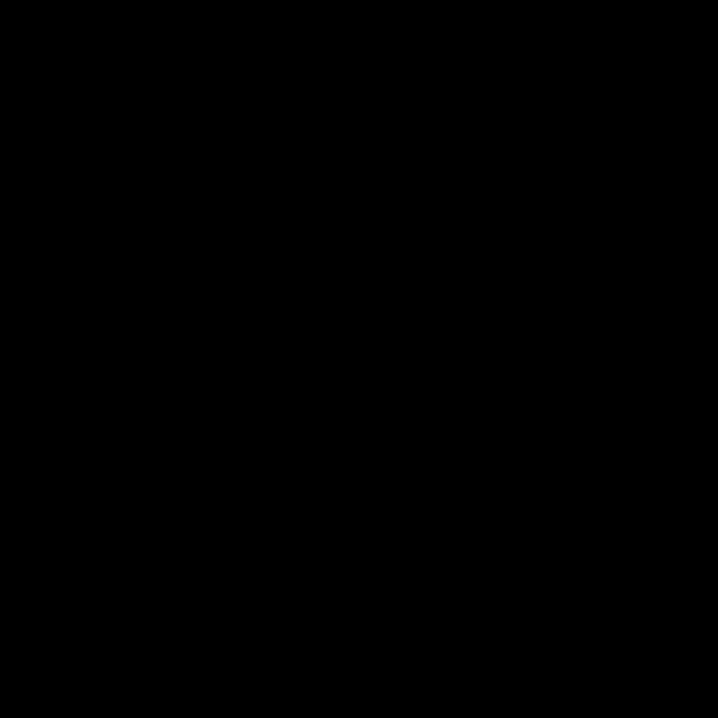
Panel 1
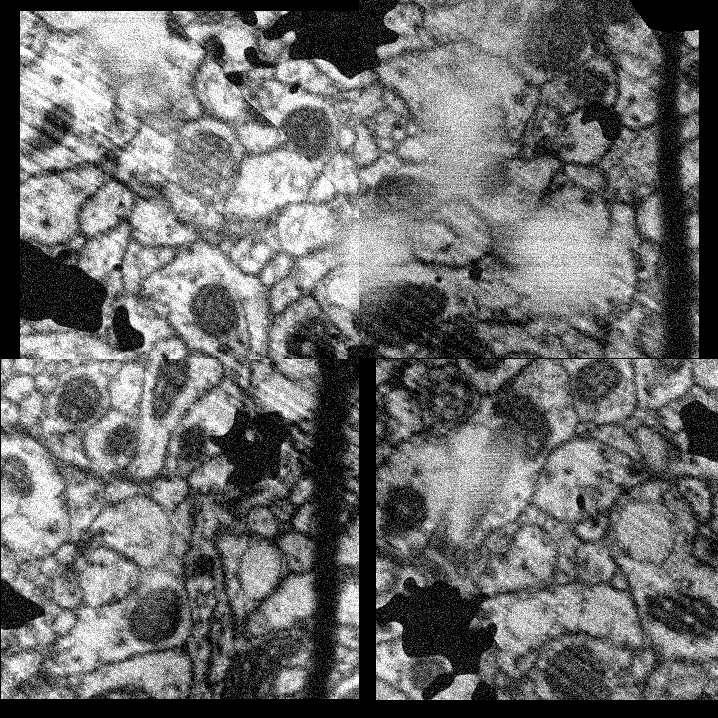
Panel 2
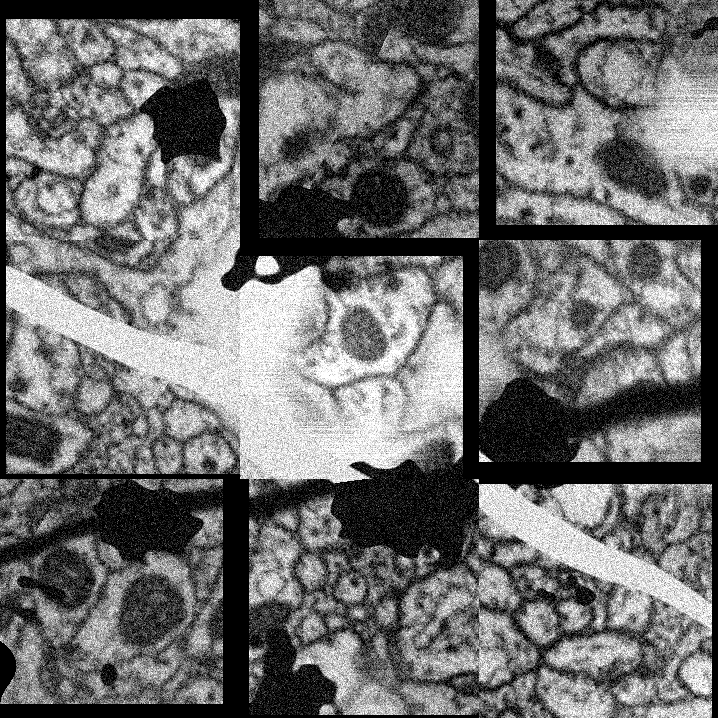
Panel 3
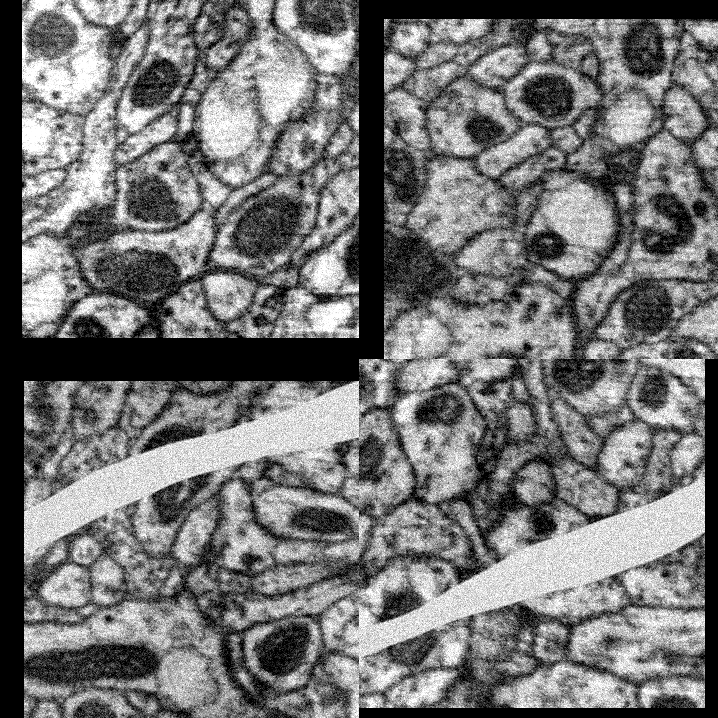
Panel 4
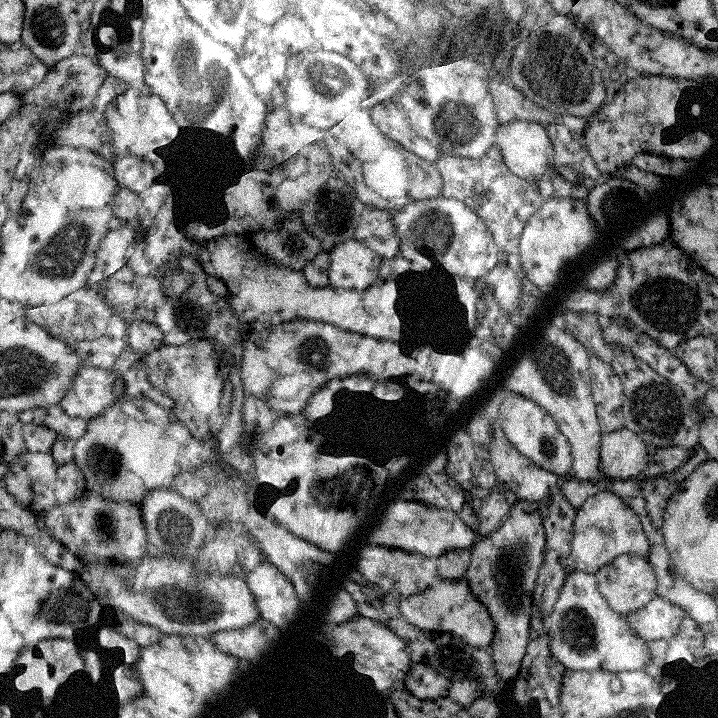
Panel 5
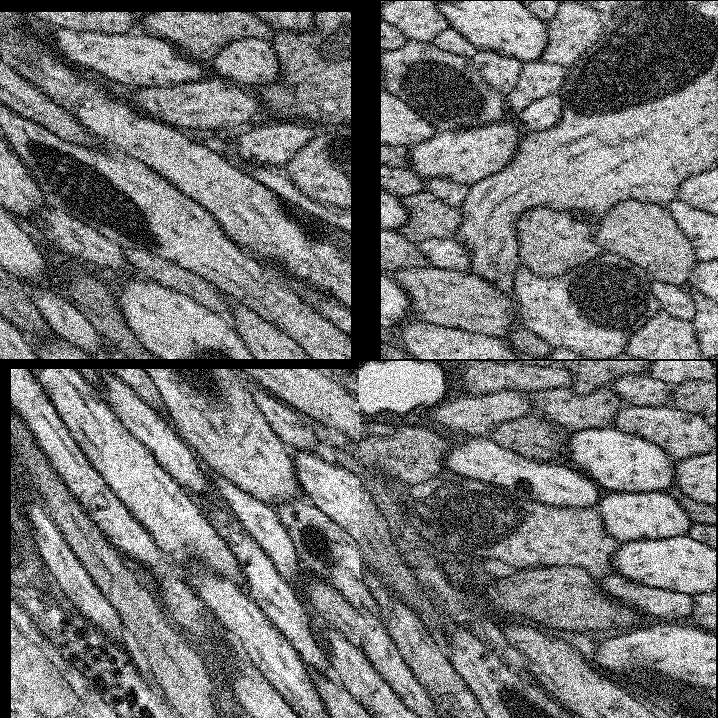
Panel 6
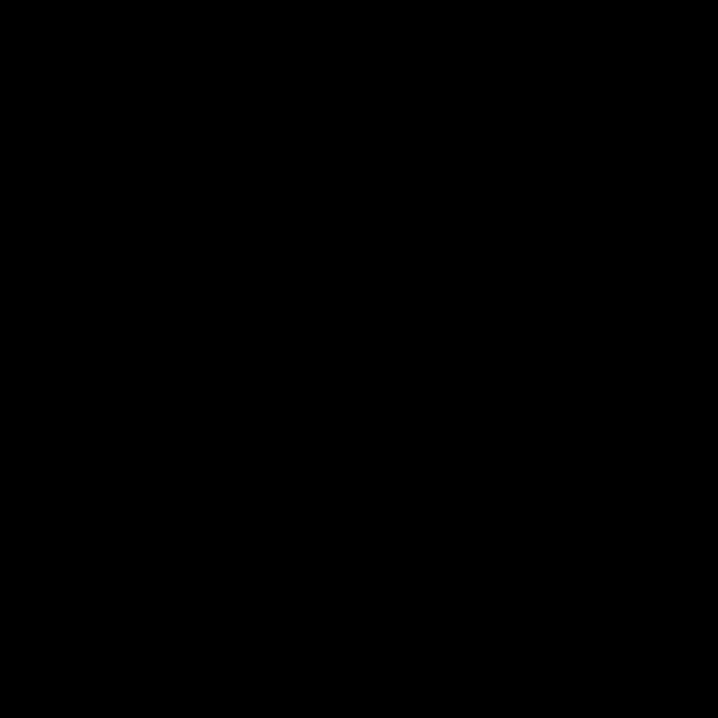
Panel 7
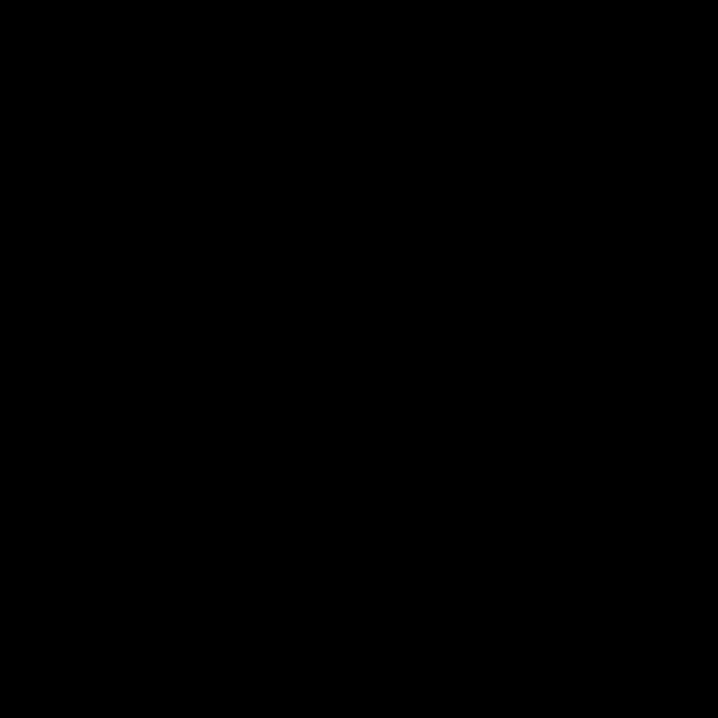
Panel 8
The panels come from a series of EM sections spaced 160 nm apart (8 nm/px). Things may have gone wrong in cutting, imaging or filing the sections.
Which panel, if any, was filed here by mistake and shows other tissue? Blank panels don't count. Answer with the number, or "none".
6

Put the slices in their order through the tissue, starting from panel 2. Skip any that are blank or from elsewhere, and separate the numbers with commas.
2, 5, 3, 4

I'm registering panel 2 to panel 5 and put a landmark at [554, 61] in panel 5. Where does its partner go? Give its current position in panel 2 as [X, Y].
[552, 36]

